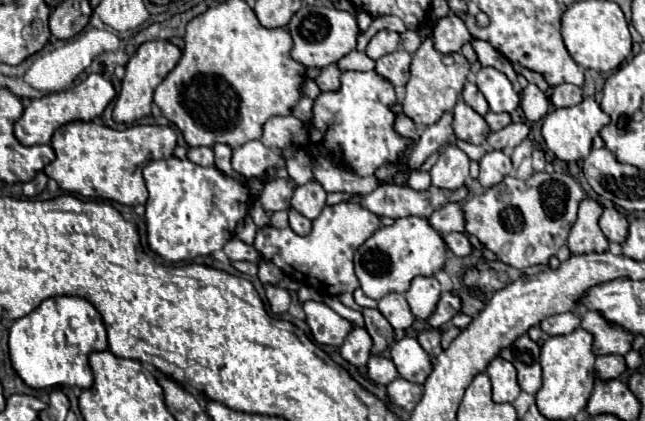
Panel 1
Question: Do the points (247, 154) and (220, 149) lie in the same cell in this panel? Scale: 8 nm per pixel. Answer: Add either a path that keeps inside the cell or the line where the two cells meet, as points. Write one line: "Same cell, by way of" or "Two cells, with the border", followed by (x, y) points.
Two cells, with the border (232, 149), (231, 164), (233, 170), (235, 170), (237, 174), (240, 174), (240, 177)

